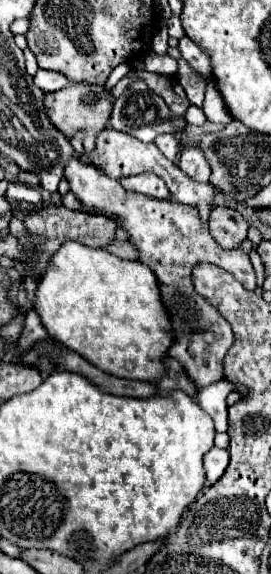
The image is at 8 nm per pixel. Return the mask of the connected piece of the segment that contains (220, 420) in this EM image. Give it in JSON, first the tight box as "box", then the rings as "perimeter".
{"box":[198,380,246,432],"perimeter":[[[220,380],[216,384],[210,384],[198,392],[198,406],[206,410],[216,426],[216,432],[226,432],[228,428],[228,412],[226,412],[226,396],[230,392],[246,394],[246,388],[240,384],[232,384],[228,380]]]}

